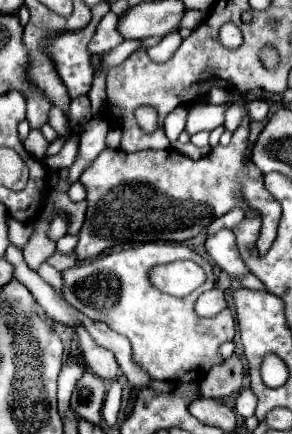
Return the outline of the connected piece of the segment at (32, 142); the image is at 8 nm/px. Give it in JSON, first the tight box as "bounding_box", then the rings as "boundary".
{"bounding_box":[24,130,48,160],"boundary":[[[30,130],[26,142],[24,142],[24,148],[38,160],[42,160],[46,156],[46,148],[48,148],[48,142],[46,138],[40,134],[40,130]]]}

